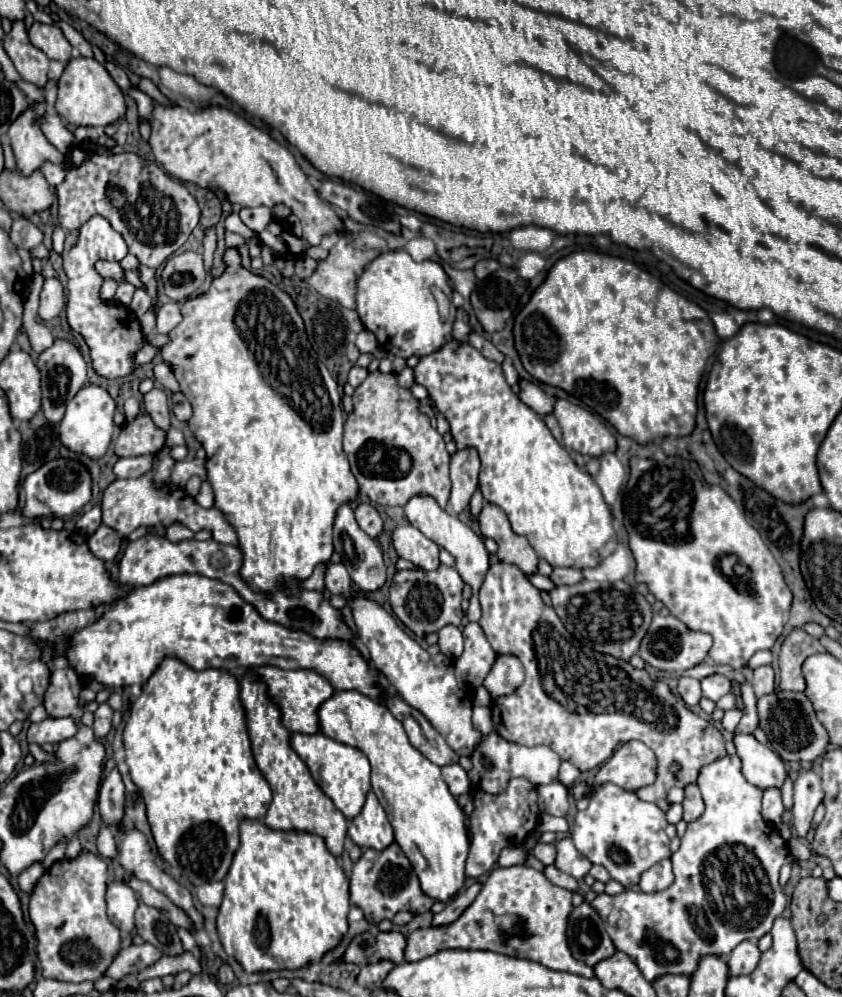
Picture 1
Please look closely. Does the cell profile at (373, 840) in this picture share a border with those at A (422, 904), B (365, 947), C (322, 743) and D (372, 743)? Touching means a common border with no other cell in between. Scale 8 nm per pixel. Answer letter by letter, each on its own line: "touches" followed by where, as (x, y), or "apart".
A: touches (377, 850)
B: apart
C: touches (362, 807)
D: touches (385, 813)

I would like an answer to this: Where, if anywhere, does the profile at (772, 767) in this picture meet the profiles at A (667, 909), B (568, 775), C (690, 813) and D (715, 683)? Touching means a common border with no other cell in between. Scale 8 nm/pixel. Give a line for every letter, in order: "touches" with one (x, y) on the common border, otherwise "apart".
A: touches (745, 776)
B: apart
C: apart
D: apart

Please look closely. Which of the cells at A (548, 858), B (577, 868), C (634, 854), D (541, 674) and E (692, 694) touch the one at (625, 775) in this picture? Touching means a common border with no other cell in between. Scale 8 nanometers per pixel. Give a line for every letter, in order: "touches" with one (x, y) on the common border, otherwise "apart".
A: apart
B: apart
C: touches (617, 785)
D: touches (647, 747)
E: apart

